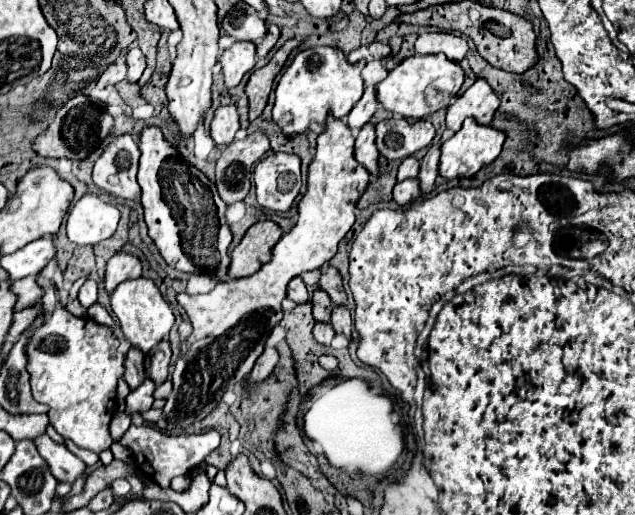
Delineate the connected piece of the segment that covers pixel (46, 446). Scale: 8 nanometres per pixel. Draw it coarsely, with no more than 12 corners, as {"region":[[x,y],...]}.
{"region":[[48,434],[32,442],[58,482],[72,484],[86,464]]}

